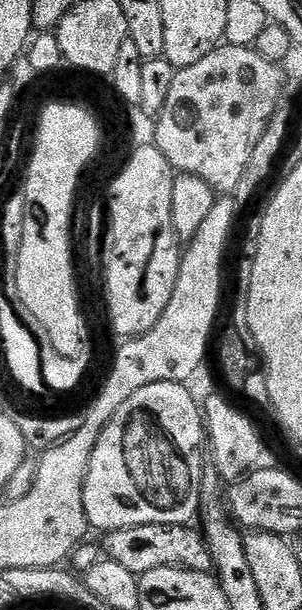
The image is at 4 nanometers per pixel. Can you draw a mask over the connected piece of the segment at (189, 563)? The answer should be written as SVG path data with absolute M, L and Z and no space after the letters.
M137 525L129 529L108 531L102 539L101 547L106 558L118 561L134 575L144 575L149 573L149 569L162 567L184 567L186 571L206 572L210 572L213 567L209 545L203 539L202 530L191 525Z

